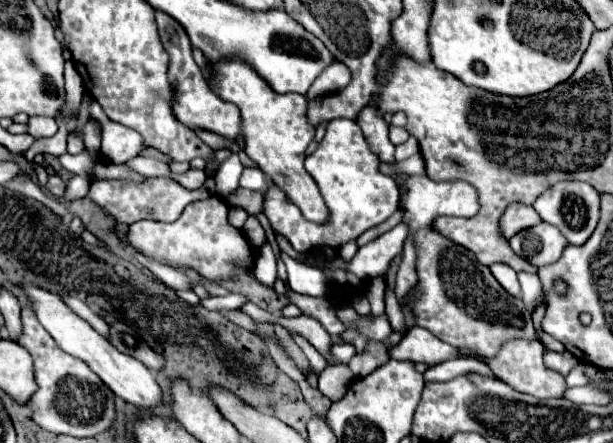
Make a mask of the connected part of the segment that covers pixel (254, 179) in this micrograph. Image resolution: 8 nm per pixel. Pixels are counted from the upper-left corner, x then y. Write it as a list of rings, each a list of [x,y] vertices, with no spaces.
[[[244,168],[242,176],[240,176],[242,188],[266,188],[266,184],[270,184],[270,182],[258,168]]]

